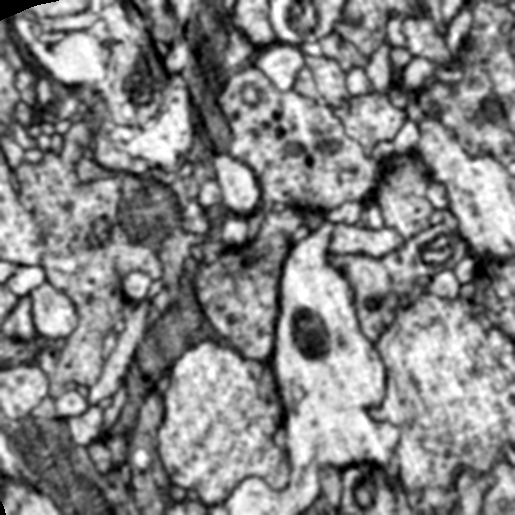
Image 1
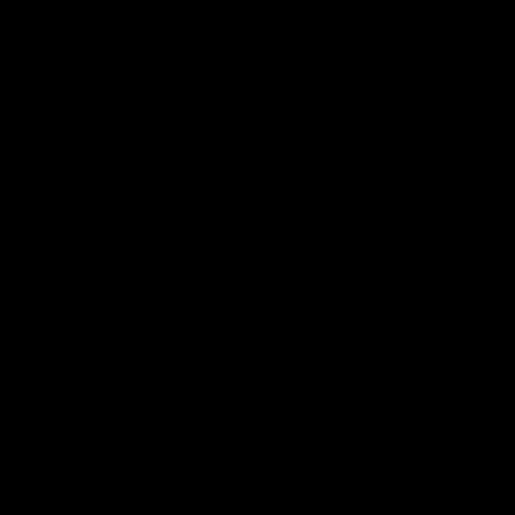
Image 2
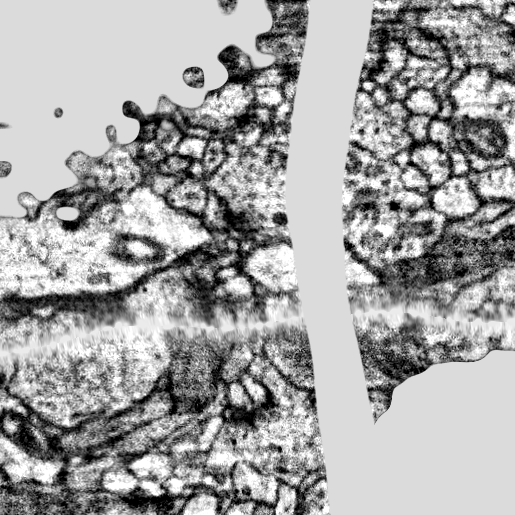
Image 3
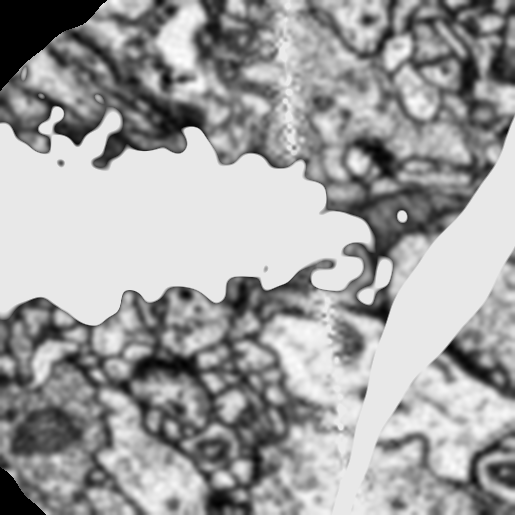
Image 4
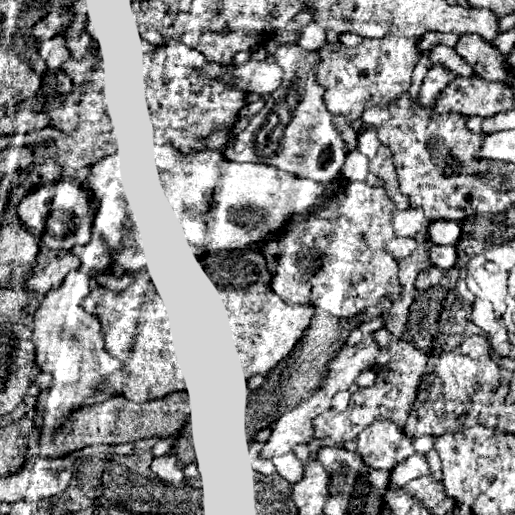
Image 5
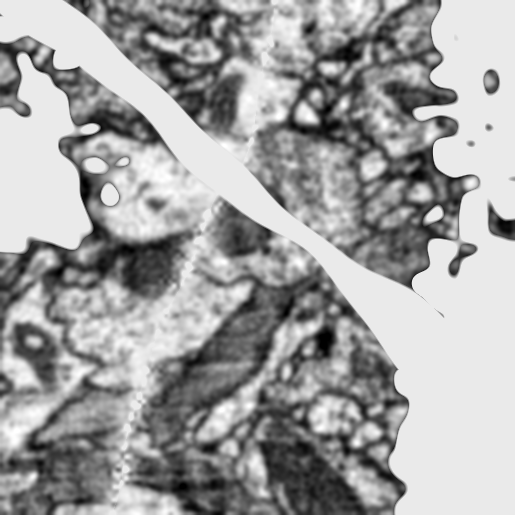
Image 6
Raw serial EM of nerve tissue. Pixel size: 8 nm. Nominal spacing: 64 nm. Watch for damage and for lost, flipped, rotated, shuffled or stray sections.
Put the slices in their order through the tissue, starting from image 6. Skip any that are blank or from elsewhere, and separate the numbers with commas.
6, 5, 1, 4, 3

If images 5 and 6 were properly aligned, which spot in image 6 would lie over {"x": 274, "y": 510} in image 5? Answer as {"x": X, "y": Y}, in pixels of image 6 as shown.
{"x": 213, "y": 489}

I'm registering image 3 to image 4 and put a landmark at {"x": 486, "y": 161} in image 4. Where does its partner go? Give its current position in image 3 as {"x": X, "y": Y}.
{"x": 172, "y": 477}

